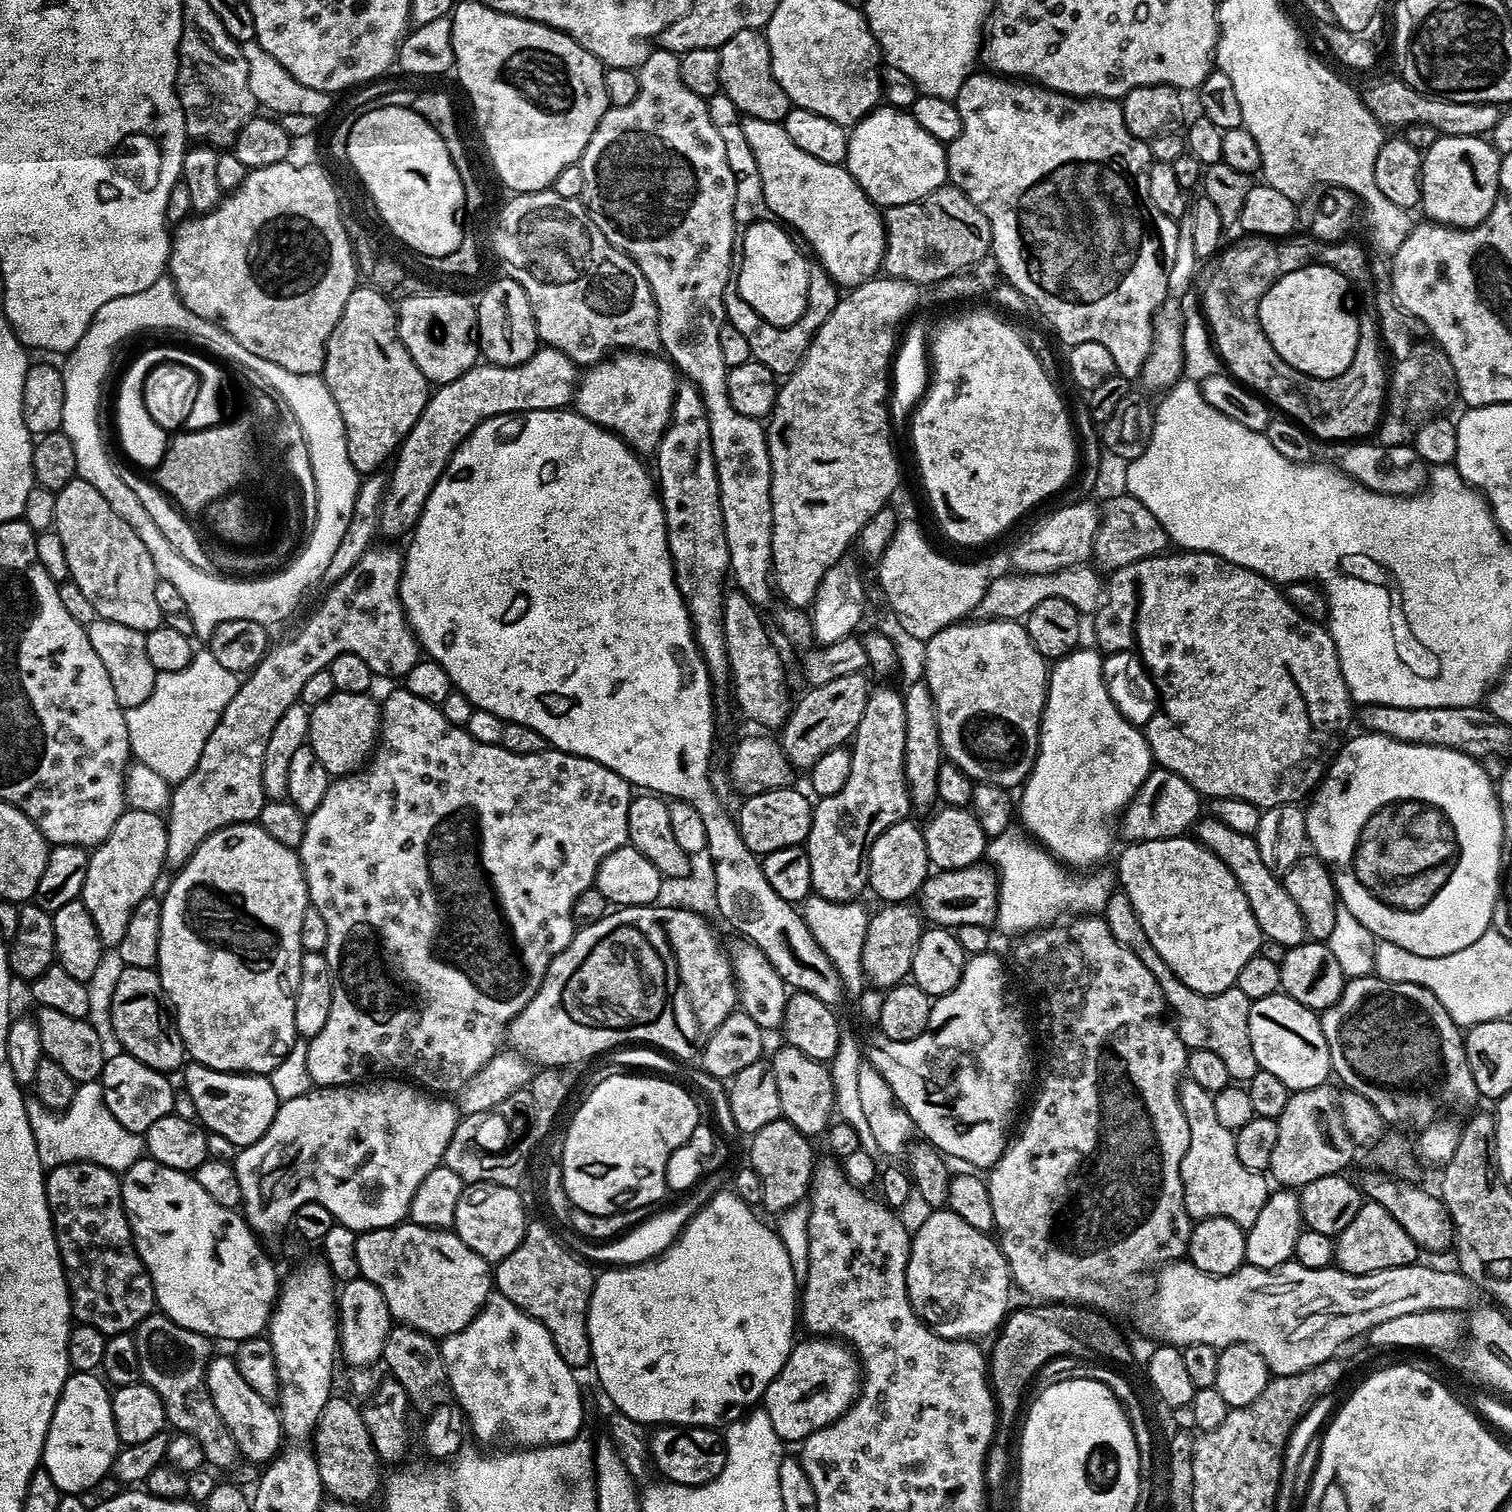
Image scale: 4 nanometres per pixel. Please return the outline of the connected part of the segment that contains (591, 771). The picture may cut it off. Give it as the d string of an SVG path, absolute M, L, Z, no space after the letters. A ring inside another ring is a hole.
M397 690L382 700L378 747L373 751L370 763L366 770L354 772L351 776L333 779L329 783L326 798L322 798L318 810L307 813L306 834L302 834L302 842L298 849L300 864L304 867L304 877L308 887L309 905L314 910L318 910L318 914L322 914L323 920L326 921L326 946L323 953L332 975L330 1018L326 1018L326 1026L322 1026L322 1030L318 1030L318 1034L307 1041L308 1053L306 1054L305 1066L306 1070L309 1071L311 1083L318 1088L338 1088L351 1085L353 1082L363 1081L367 1077L364 1076L367 1072L384 1072L380 1074L395 1074L397 1077L407 1078L432 1094L459 1093L460 1089L466 1086L466 1082L470 1082L470 1078L474 1078L474 1074L478 1074L478 1070L482 1070L482 1066L486 1066L486 1062L490 1062L490 1058L496 1055L505 1039L508 1024L524 1009L526 1002L530 1002L530 998L534 998L534 994L542 986L550 962L559 952L566 950L566 946L571 942L574 931L572 923L574 898L578 898L578 894L582 894L582 890L593 887L596 871L602 858L606 858L606 854L614 854L614 850L628 844L628 811L633 795L633 785L627 784L614 770L610 770L585 756L575 756L559 750L549 750L538 754L514 754L510 750L501 748L498 744L487 744L470 738L467 727L446 722L446 718L440 713L437 705L426 702L422 698L414 698L414 694Z

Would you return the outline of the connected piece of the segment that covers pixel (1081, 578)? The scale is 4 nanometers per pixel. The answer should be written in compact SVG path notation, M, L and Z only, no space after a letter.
M1077 566L1074 568L1059 568L1056 572L1046 574L1011 574L1012 576L993 575L988 582L986 594L982 602L978 602L974 613L976 620L1015 620L1023 621L1038 606L1038 602L1046 602L1046 598L1062 598L1070 602L1081 614L1095 613L1102 603L1101 573L1095 567Z

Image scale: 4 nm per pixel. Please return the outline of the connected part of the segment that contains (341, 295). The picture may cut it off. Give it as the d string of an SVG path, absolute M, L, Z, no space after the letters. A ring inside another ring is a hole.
M271 164L249 171L246 179L233 192L227 193L211 212L193 215L175 229L171 237L172 252L168 256L167 271L172 277L174 286L182 298L182 302L198 318L206 318L218 324L226 334L230 334L240 345L246 346L258 358L266 358L266 362L275 362L286 370L294 370L294 374L320 374L324 370L324 355L328 349L328 339L342 318L342 310L346 306L346 298L358 287L358 271L356 259L353 256L352 244L347 236L346 226L340 217L338 188L332 185L332 180L316 164Z

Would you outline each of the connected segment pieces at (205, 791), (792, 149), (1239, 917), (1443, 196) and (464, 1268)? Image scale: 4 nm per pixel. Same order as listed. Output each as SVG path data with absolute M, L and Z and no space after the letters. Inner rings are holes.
M373 547L336 584L327 589L328 593L320 600L320 605L304 620L304 625L293 634L289 640L281 644L273 643L259 664L240 685L230 704L222 713L220 721L214 726L213 732L206 740L201 757L198 758L194 770L184 781L171 789L170 799L166 809L168 837L166 838L165 865L169 869L179 868L192 857L194 850L223 828L231 824L251 824L259 821L260 811L266 803L264 787L262 786L262 758L266 758L266 742L270 742L270 734L274 725L292 704L299 701L302 685L318 670L328 668L338 654L358 654L366 666L377 677L396 676L402 678L422 658L420 643L412 629L408 627L408 619L404 617L404 607L400 601L400 572L404 568L404 558L401 549Z
M747 117L742 134L746 134L746 142L754 150L755 175L760 176L760 192L773 212L769 213L783 221L809 249L816 251L829 278L844 290L873 279L884 267L887 248L884 218L881 209L858 186L847 167L821 162L806 154L806 150L790 142L783 123L775 120Z
M1188 834L1165 840L1141 840L1127 847L1120 856L1118 884L1130 898L1130 906L1134 906L1146 938L1158 950L1162 962L1190 990L1198 990L1198 994L1222 994L1227 988L1235 988L1242 966L1258 955L1262 937L1258 922L1254 922L1254 910L1250 910L1250 902L1246 902L1246 894L1242 894L1242 886L1238 886L1234 874Z
M1437 135L1434 146L1422 152L1420 162L1419 207L1424 208L1425 214L1429 216L1427 219L1433 225L1447 226L1449 229L1477 228L1490 214L1500 194L1500 157L1501 153L1492 145L1491 139L1483 136Z
M401 1222L394 1228L375 1228L369 1232L361 1232L357 1235L356 1249L358 1250L360 1276L373 1283L374 1286L381 1291L382 1298L385 1299L385 1304L388 1307L391 1319L395 1321L396 1324L405 1324L406 1327L424 1332L427 1336L433 1338L453 1336L455 1332L466 1327L467 1324L480 1313L480 1307L487 1302L494 1288L494 1272L490 1267L489 1261L483 1260L478 1254L474 1254L474 1250L470 1250L470 1246L466 1246L466 1242L462 1242L462 1238L458 1238L455 1231L446 1228L427 1228L426 1226L418 1226L411 1222Z

